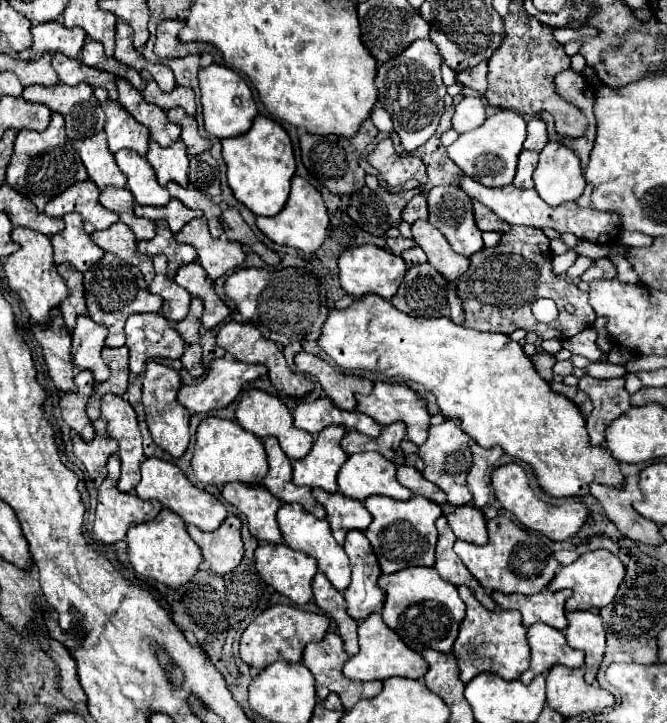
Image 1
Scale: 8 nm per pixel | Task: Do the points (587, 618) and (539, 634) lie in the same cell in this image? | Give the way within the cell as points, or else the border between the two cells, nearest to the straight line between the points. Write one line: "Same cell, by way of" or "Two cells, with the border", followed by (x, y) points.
Two cells, with the border (563, 631), (567, 643), (573, 649), (581, 650), (585, 654), (583, 668)

